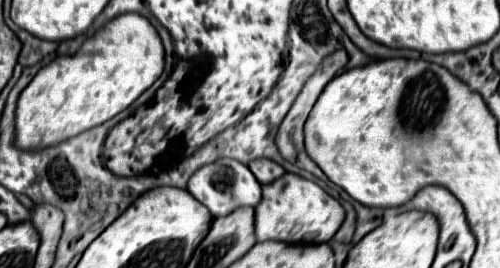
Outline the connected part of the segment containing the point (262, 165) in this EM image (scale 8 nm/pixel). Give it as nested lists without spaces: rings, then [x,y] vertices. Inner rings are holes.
[[[256,159],[256,161],[248,163],[248,167],[250,167],[250,171],[254,173],[254,177],[262,185],[270,185],[270,183],[274,183],[276,179],[280,179],[286,173],[278,163],[274,163],[270,159]]]

